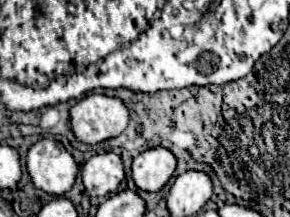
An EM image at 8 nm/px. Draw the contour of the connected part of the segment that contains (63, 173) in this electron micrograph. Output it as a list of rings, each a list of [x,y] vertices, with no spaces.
[[[37,141],[27,153],[27,171],[37,189],[49,195],[63,195],[77,177],[77,163],[61,143]]]

